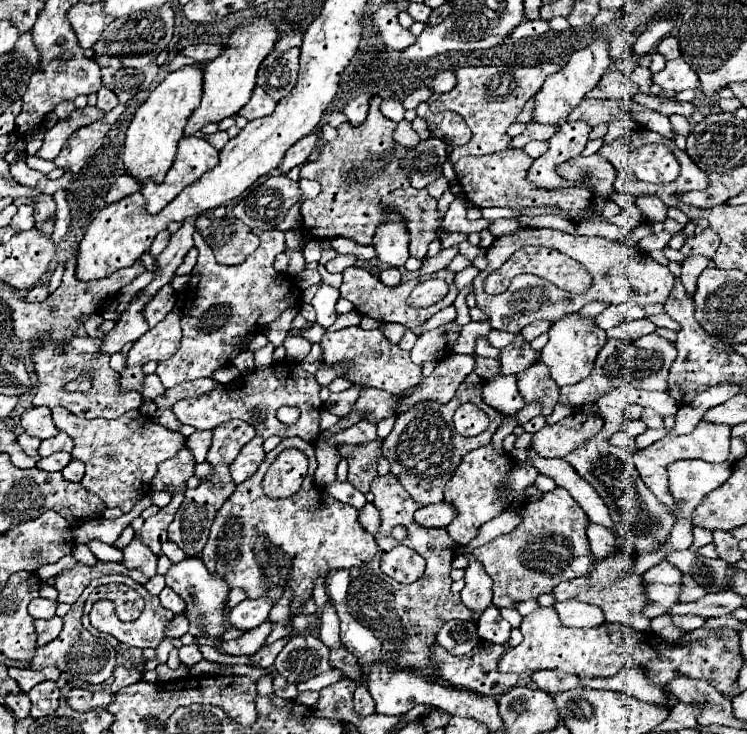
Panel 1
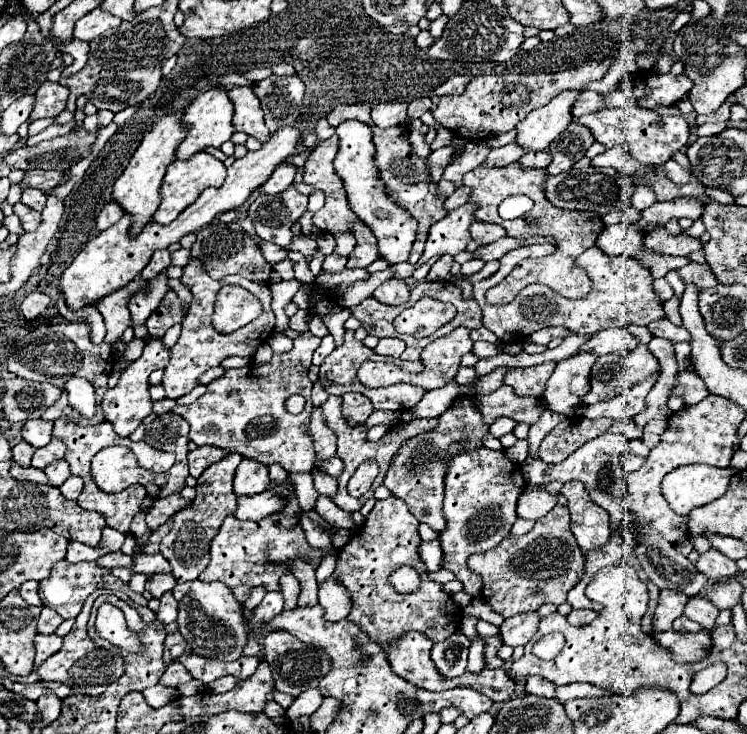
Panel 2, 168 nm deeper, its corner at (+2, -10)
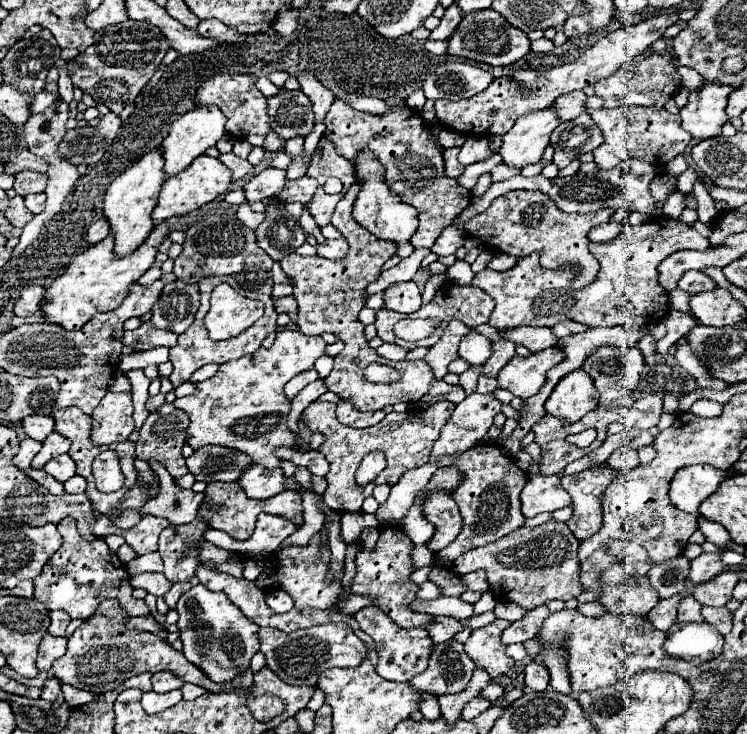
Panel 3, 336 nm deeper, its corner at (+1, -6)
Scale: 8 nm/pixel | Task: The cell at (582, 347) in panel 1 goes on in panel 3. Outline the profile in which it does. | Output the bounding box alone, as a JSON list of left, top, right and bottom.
[545,371,599,423]

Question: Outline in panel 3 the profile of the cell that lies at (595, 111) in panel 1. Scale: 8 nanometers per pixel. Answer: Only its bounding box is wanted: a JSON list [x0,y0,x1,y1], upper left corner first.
[589,105,691,169]

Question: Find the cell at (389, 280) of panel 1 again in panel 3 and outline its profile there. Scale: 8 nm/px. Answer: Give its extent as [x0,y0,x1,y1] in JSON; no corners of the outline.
[383,281,421,313]

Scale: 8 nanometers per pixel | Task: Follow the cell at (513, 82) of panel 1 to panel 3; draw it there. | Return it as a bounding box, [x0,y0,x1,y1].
[435,13,679,137]

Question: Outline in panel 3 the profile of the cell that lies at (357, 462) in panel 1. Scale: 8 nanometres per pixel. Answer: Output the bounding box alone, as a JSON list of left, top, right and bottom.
[303,401,455,511]

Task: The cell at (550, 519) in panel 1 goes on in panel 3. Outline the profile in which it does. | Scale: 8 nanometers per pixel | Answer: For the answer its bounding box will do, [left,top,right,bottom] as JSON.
[453,521,581,609]

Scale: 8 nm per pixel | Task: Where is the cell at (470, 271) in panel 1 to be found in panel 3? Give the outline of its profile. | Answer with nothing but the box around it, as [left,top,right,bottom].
[489,253,517,271]

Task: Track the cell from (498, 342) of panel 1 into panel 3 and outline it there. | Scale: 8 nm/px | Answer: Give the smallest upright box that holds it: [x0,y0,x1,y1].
[461,329,491,365]

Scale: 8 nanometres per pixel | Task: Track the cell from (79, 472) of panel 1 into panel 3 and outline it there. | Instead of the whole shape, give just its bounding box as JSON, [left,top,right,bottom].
[63,475,87,493]

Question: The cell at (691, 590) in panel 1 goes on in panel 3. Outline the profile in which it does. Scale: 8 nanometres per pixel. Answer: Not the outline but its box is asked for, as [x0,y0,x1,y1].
[701,607,731,635]

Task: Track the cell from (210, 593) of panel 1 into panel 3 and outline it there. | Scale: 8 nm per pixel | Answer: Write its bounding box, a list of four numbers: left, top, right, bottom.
[177,583,259,683]

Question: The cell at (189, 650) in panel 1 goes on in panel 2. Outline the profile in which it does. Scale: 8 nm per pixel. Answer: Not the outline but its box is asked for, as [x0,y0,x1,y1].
[160,663,192,687]

